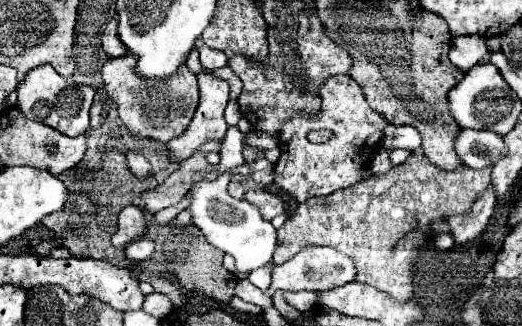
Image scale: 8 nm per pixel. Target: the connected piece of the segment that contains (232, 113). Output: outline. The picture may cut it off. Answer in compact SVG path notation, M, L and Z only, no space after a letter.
M229 100L229 104L227 104L227 110L225 110L225 120L227 120L227 124L229 124L229 128L231 126L237 126L237 122L241 120L241 110L239 110L239 104L237 104L237 100Z

